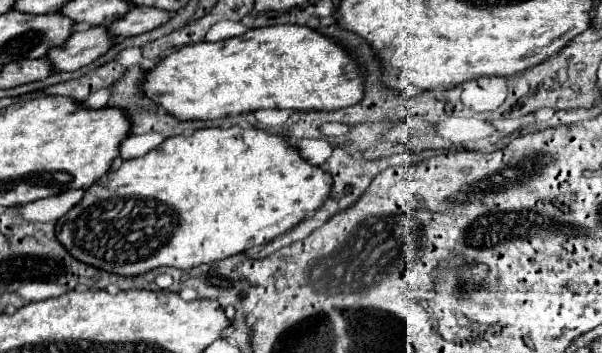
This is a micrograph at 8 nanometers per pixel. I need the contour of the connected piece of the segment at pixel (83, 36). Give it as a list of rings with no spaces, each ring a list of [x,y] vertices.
[[[90,27],[84,33],[72,33],[64,45],[50,49],[50,53],[46,53],[46,59],[52,63],[52,69],[56,73],[76,71],[104,55],[112,43],[114,39],[104,27]]]

